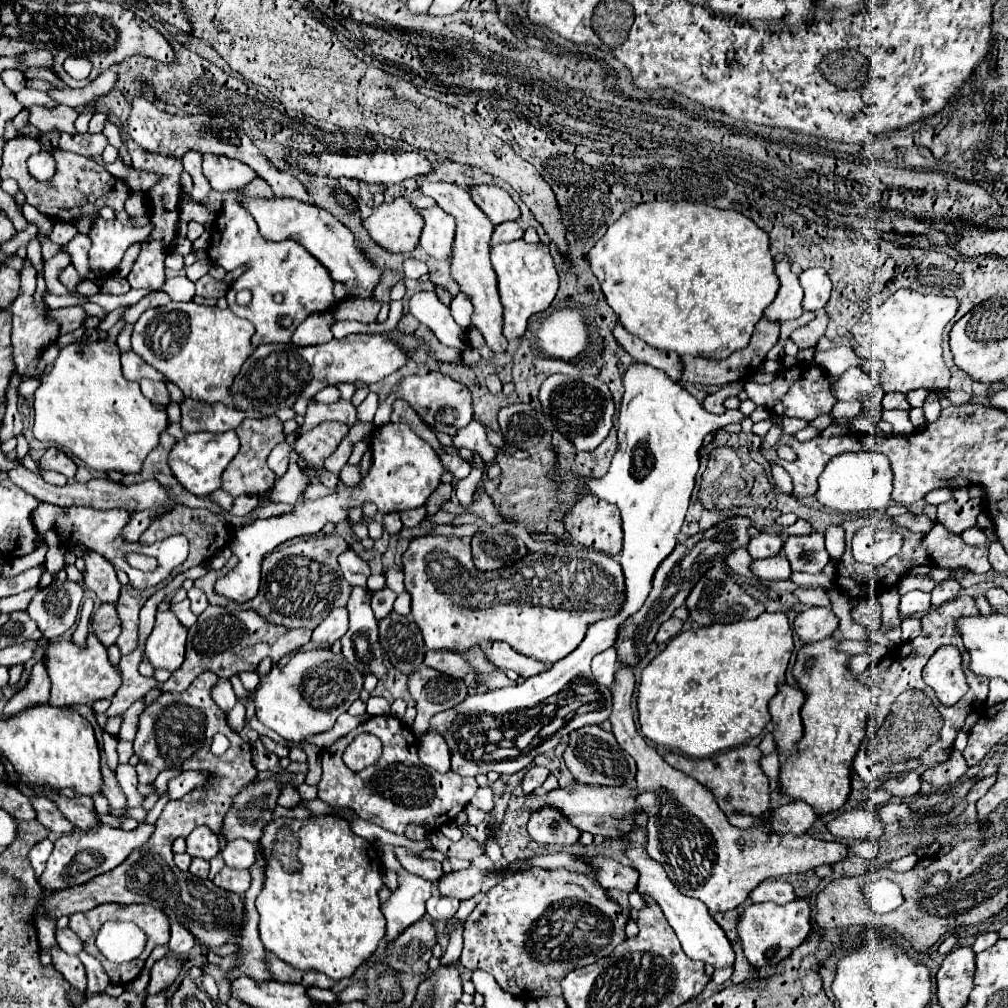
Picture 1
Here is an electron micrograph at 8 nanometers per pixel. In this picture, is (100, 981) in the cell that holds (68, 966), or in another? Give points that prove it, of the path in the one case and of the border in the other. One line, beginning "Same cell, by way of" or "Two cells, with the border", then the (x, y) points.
Two cells, with the border (77, 956), (79, 962), (82, 962), (84, 977), (87, 979), (85, 992)

